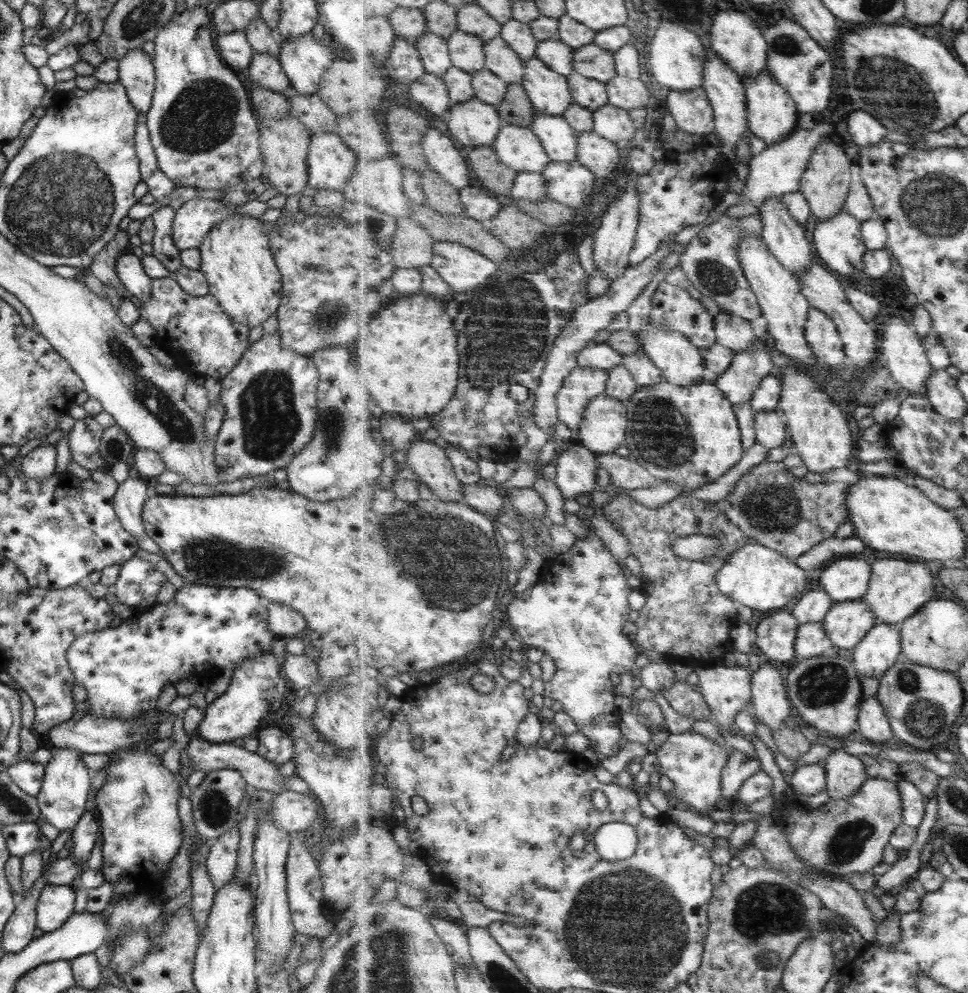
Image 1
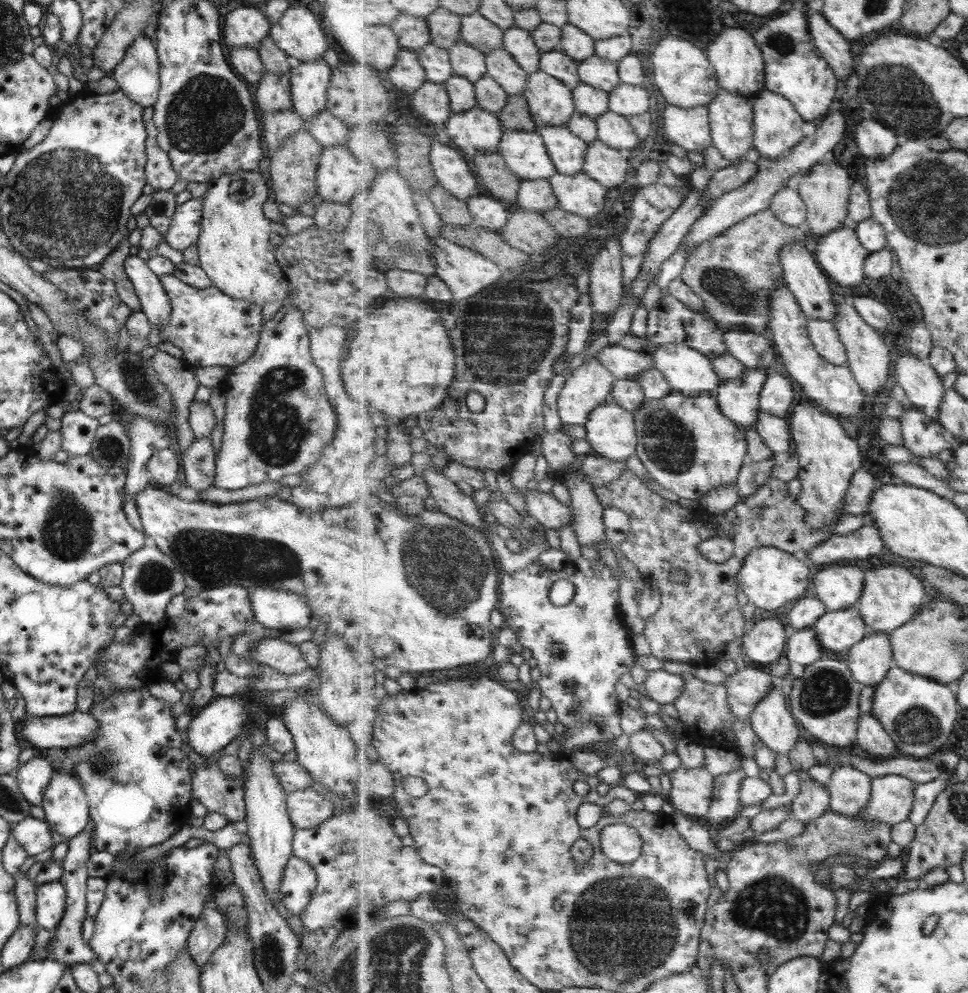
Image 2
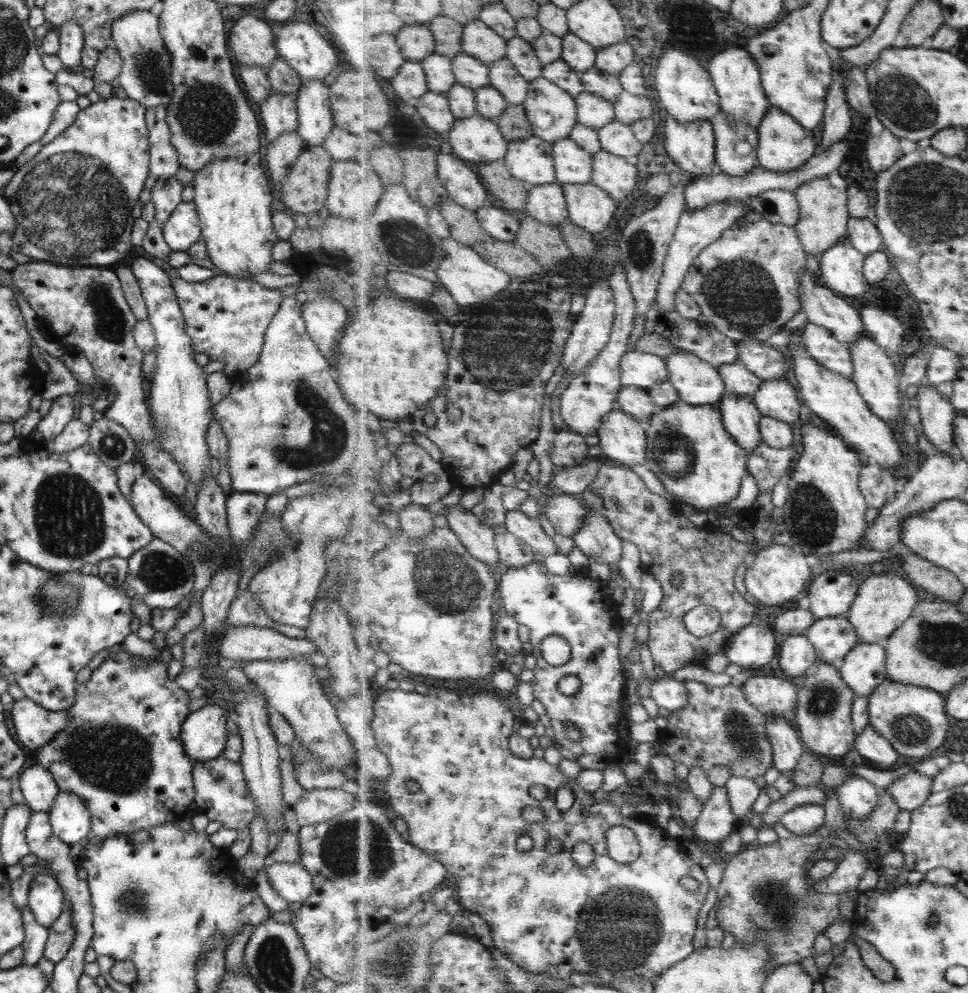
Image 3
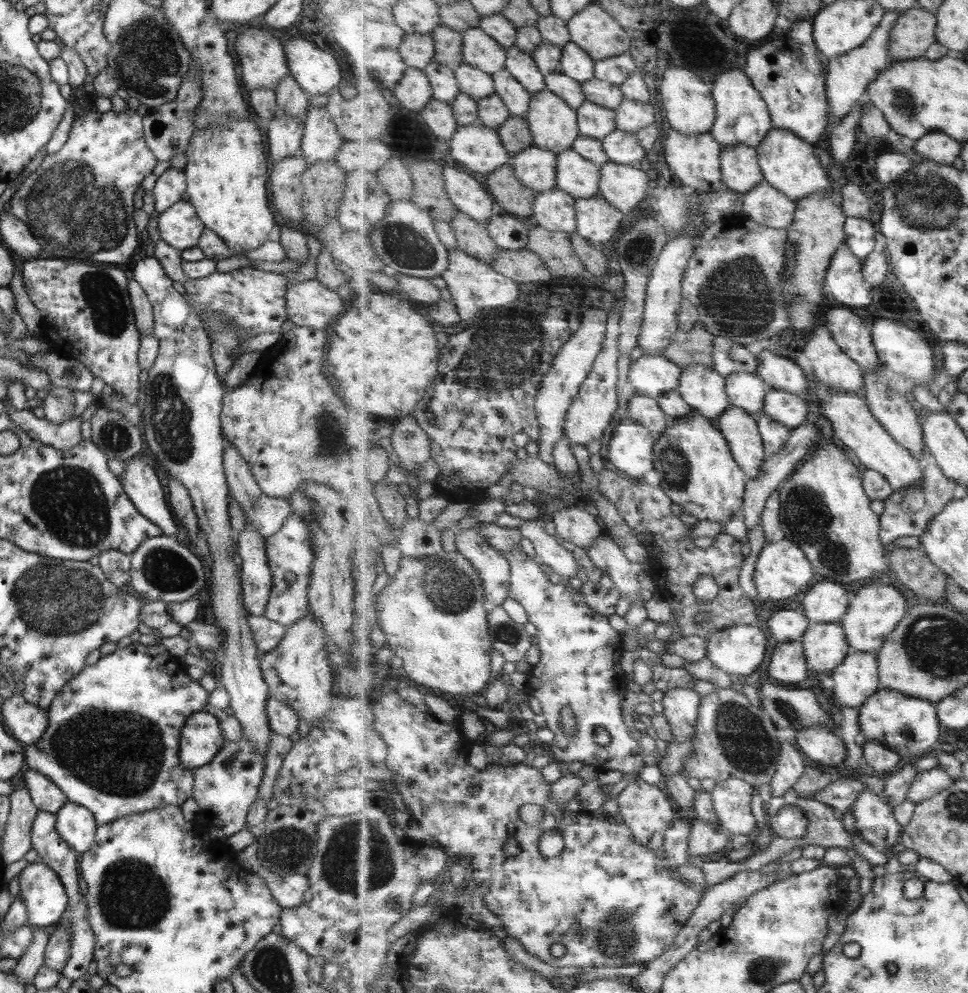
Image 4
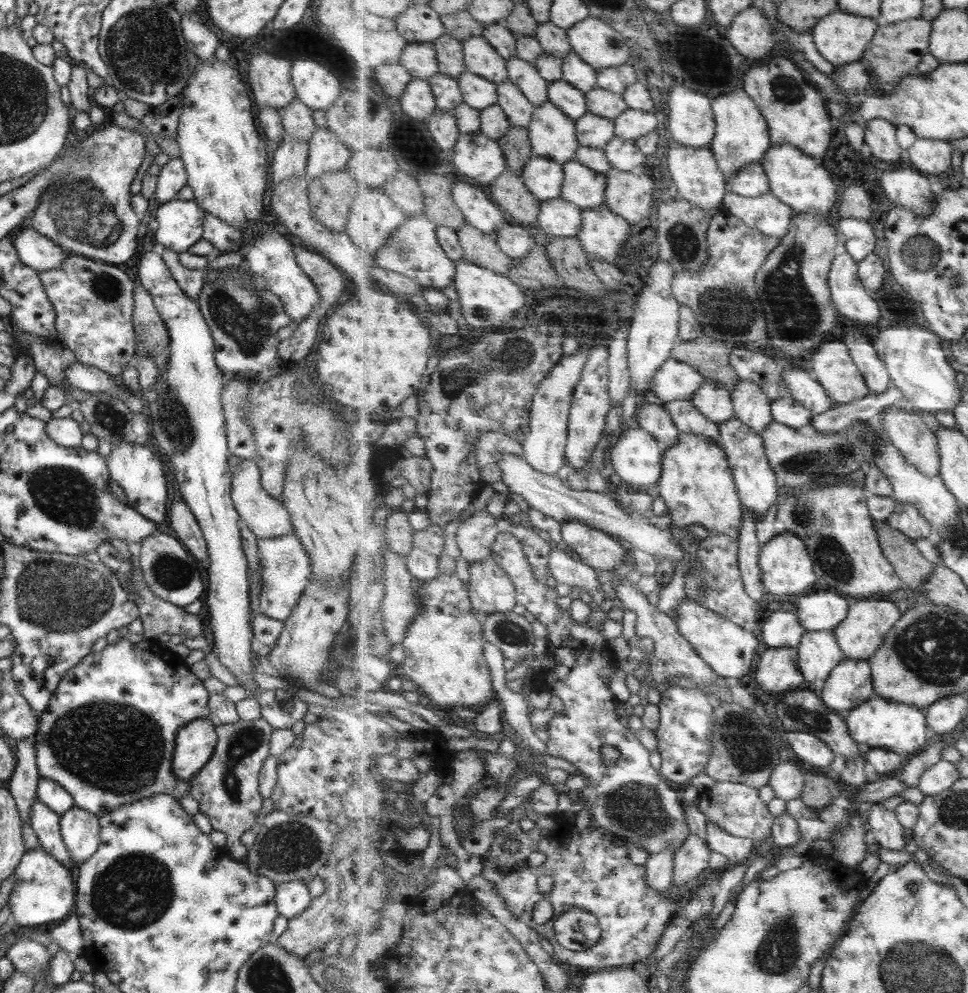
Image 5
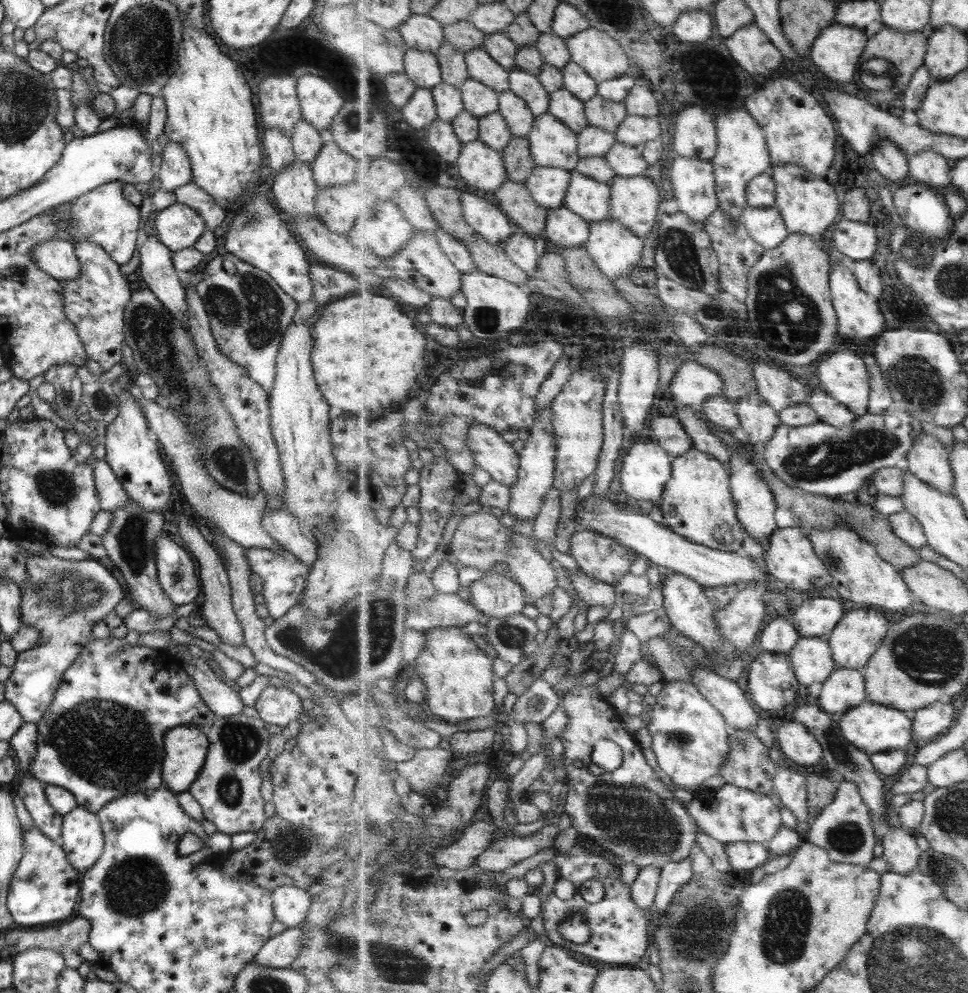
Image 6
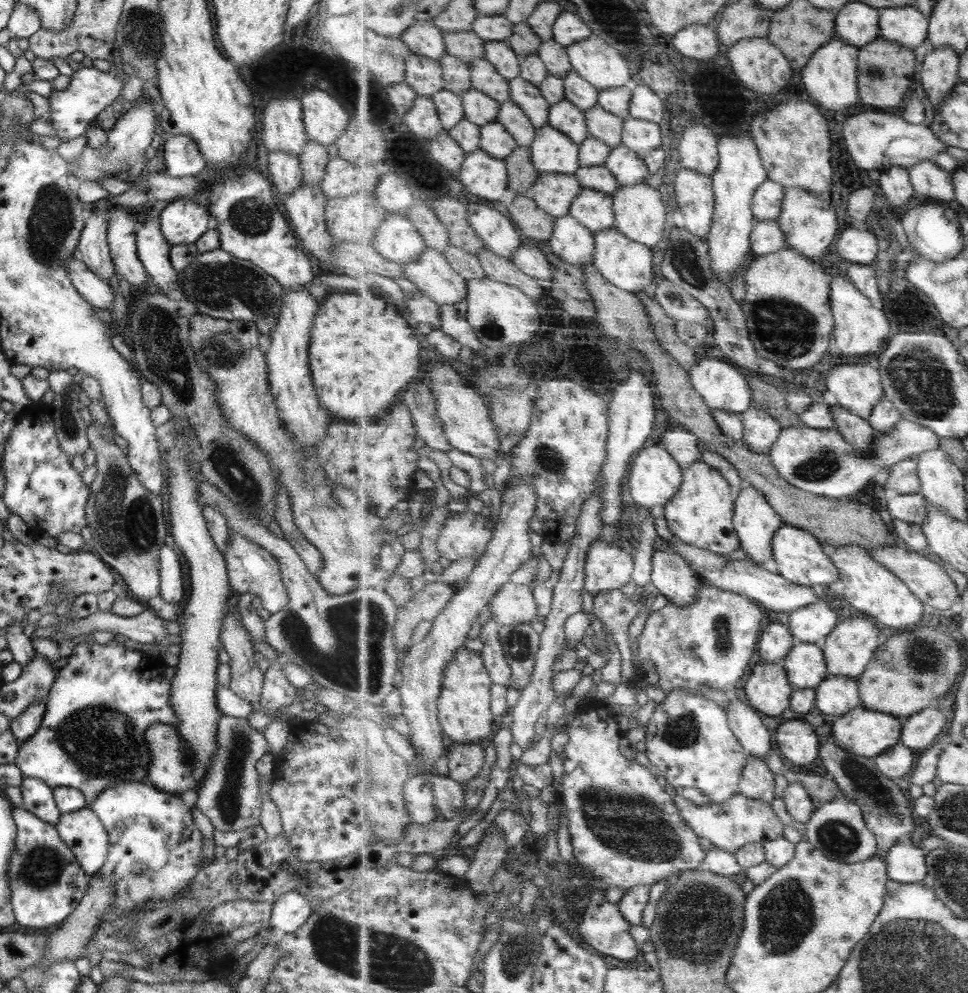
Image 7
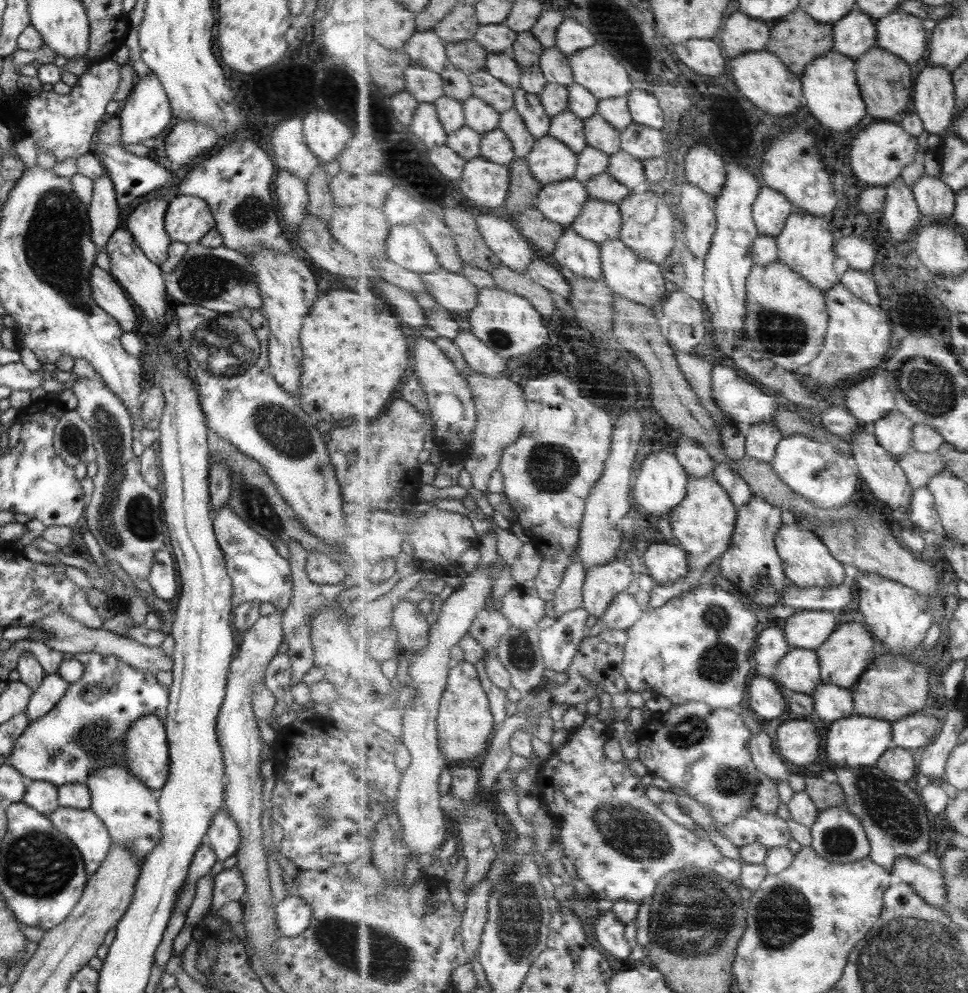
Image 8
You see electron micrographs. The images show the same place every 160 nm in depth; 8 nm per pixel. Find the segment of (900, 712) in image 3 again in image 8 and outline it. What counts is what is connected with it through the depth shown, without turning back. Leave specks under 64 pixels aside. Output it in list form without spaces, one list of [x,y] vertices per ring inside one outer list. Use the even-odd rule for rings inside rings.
[[[855,713],[831,726],[831,730],[827,732],[825,750],[833,768],[872,767],[878,764],[883,752],[891,746],[894,746],[891,721]]]

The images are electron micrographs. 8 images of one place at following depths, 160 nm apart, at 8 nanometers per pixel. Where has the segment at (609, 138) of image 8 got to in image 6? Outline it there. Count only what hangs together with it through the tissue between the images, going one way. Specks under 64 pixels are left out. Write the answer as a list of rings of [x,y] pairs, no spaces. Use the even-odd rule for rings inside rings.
[[[597,94],[586,102],[586,116],[591,126],[615,135],[629,114],[624,102],[618,103]]]

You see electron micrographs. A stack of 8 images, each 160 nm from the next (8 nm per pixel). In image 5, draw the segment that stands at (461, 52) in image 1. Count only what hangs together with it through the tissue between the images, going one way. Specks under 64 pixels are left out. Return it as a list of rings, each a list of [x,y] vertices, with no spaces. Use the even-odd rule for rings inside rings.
[[[463,72],[458,78],[463,100],[475,110],[484,110],[498,103],[498,85],[472,72]]]

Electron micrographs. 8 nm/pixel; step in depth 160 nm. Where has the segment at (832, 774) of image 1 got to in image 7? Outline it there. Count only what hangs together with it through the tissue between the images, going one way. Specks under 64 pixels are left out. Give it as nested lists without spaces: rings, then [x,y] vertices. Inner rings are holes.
[[[899,840],[884,858],[890,878],[904,883],[929,881],[926,855],[921,847]]]

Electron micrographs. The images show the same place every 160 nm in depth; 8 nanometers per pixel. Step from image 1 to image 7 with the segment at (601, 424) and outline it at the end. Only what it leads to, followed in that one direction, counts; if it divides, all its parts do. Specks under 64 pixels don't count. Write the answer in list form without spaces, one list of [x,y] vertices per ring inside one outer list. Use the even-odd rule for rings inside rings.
[[[651,444],[651,446],[643,448],[633,461],[628,483],[630,496],[636,504],[647,508],[647,510],[654,506],[665,507],[681,490],[681,484],[684,483],[683,466],[660,444]]]

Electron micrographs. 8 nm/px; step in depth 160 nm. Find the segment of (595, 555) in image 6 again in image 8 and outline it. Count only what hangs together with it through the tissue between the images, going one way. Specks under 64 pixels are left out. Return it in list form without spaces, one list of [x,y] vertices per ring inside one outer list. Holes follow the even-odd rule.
[[[616,558],[606,565],[591,567],[586,572],[583,607],[601,619],[613,599],[626,592],[635,581],[633,574],[631,566]]]

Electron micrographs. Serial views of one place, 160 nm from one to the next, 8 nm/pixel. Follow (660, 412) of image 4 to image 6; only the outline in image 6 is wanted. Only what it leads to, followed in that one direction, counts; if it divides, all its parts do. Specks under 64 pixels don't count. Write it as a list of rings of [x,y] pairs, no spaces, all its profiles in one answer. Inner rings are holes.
[[[655,414],[650,421],[650,426],[657,443],[676,458],[689,454],[695,448],[691,434],[684,429],[677,416]]]

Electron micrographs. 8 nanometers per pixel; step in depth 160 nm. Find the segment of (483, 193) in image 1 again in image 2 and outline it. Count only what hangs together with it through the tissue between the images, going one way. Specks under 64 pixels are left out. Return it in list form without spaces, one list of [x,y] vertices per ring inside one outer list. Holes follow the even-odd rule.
[[[478,194],[469,198],[467,203],[476,224],[502,234],[502,228],[508,223],[510,213],[505,210],[501,200]]]

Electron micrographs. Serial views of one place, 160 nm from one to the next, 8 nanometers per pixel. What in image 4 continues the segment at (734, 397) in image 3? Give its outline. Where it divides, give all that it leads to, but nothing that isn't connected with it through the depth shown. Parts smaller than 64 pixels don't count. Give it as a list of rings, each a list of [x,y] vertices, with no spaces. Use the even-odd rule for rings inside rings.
[[[731,404],[718,418],[718,428],[732,449],[733,460],[744,469],[748,480],[759,478],[767,454],[756,417]]]

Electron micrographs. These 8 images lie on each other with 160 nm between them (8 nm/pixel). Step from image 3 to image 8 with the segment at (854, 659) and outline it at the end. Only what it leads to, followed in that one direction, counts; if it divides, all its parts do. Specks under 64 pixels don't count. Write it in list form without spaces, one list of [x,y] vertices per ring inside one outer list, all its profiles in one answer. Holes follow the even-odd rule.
[[[822,682],[811,695],[815,712],[821,720],[835,722],[856,713],[853,693],[848,688]]]

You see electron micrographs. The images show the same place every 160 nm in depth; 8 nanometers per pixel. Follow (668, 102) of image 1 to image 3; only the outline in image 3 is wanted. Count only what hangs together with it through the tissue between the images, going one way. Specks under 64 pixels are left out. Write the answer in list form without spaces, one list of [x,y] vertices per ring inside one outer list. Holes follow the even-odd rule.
[[[669,115],[665,120],[664,138],[666,154],[670,157],[671,163],[675,163],[683,172],[691,173],[694,178],[715,173],[716,131],[709,120],[685,123]]]

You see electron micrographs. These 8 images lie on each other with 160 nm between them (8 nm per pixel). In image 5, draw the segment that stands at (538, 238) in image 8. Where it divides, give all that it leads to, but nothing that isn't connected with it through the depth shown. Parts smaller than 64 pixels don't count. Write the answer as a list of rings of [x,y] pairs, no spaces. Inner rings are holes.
[[[508,169],[490,184],[490,193],[501,208],[526,227],[537,226],[542,201],[523,182],[521,175]]]

